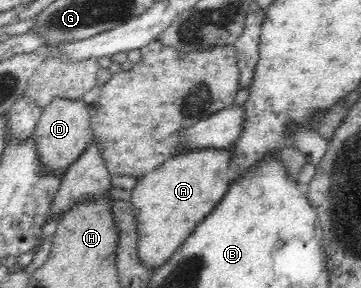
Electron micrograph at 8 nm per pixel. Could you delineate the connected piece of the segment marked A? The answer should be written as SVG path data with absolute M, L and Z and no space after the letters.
M184 148L137 180L131 202L143 264L157 269L168 262L196 225L219 204L233 180L232 158L233 152L226 148Z

